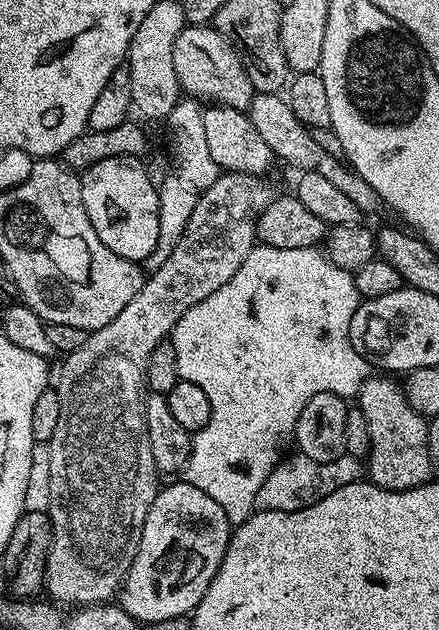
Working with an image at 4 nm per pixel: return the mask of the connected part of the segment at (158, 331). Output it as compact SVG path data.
M222 172L211 187L198 194L198 203L192 208L192 216L189 217L188 224L184 228L176 248L172 248L172 256L168 256L168 260L164 260L164 264L155 268L149 277L143 281L140 292L136 292L136 296L132 296L132 300L128 300L128 304L124 304L120 316L116 316L109 324L104 324L104 328L89 331L84 344L80 344L80 348L76 348L76 352L67 354L61 359L62 371L59 374L57 371L56 374L56 389L60 396L60 420L56 424L56 432L52 432L48 443L53 449L50 468L53 470L54 522L50 525L50 551L46 556L44 567L44 590L45 593L51 594L47 595L55 603L65 604L70 608L106 604L113 599L110 598L113 594L115 597L121 591L122 584L126 581L126 574L132 568L132 560L140 548L144 520L148 516L154 498L160 489L160 481L158 482L160 471L154 463L150 437L146 427L146 399L148 397L146 369L148 368L149 357L152 356L153 349L158 344L171 337L175 324L180 320L180 316L184 316L184 312L188 312L188 308L192 308L196 304L200 304L200 300L212 296L212 292L216 292L216 288L224 288L224 284L228 284L228 280L232 280L232 276L236 275L236 270L240 268L240 264L244 264L248 252L256 244L260 212L264 212L264 208L268 208L268 204L276 197L276 190L273 190L265 182L266 180L265 177L257 174Z

